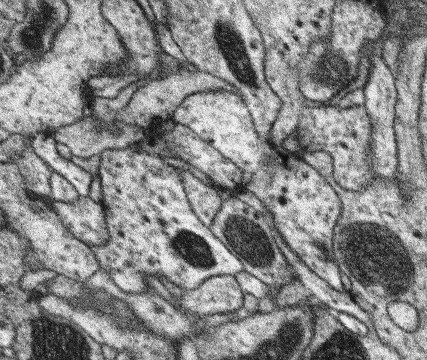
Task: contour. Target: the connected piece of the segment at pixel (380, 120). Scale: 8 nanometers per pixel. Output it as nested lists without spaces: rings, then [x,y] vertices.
[[[375,51],[370,56],[371,67],[369,68],[369,78],[365,82],[362,89],[364,96],[365,112],[371,124],[370,135],[370,165],[376,176],[388,179],[391,177],[396,168],[398,168],[398,152],[396,140],[392,128],[394,104],[396,103],[395,88],[393,86],[394,76],[388,70],[388,66],[384,64],[384,60],[379,56],[378,51]]]

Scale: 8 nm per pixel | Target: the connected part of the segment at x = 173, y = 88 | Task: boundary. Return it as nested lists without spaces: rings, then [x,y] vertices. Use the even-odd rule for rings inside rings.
[[[181,68],[177,73],[169,74],[162,79],[153,80],[142,88],[139,88],[131,96],[129,103],[115,114],[114,122],[127,122],[127,124],[133,124],[133,126],[137,124],[141,128],[153,128],[158,122],[170,120],[173,112],[181,106],[183,100],[199,92],[233,92],[239,98],[242,97],[239,90],[235,89],[231,83],[222,80],[215,74],[201,71],[201,69],[189,71]]]

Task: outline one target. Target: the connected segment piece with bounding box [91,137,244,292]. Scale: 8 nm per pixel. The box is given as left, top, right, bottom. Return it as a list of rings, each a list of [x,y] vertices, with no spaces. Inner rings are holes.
[[[147,138],[140,141],[138,147],[108,149],[100,154],[99,177],[102,185],[102,204],[105,206],[106,221],[109,229],[109,240],[101,245],[91,246],[96,253],[100,266],[106,270],[115,284],[125,292],[148,292],[149,284],[143,275],[166,276],[173,284],[187,290],[199,288],[207,278],[230,274],[235,276],[244,271],[244,263],[225,244],[209,225],[206,225],[193,208],[181,171],[167,164],[167,158],[174,154],[163,139]]]

